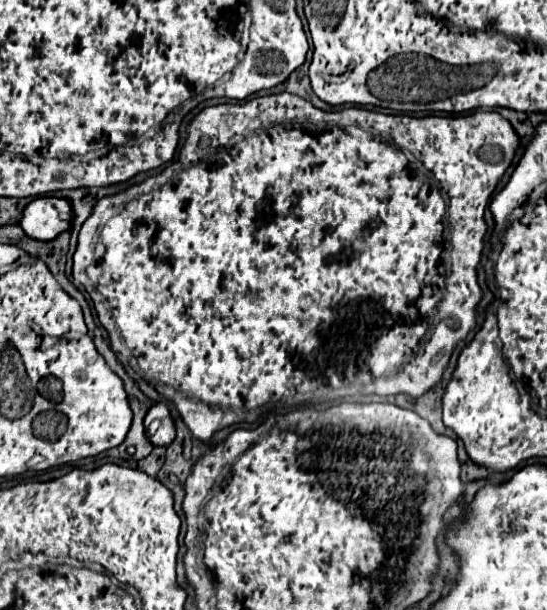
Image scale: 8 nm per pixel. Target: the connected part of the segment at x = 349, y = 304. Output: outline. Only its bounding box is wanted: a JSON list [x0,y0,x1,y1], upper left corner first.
[73,93,519,443]

